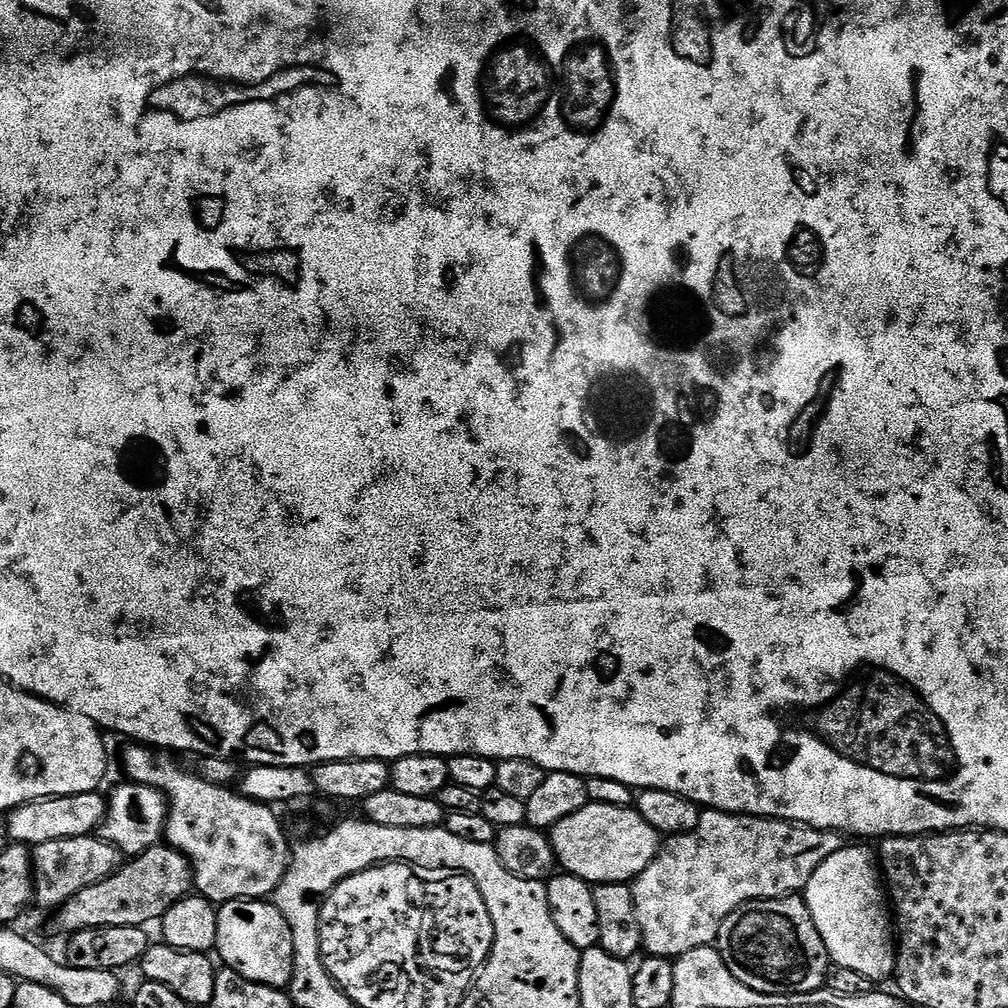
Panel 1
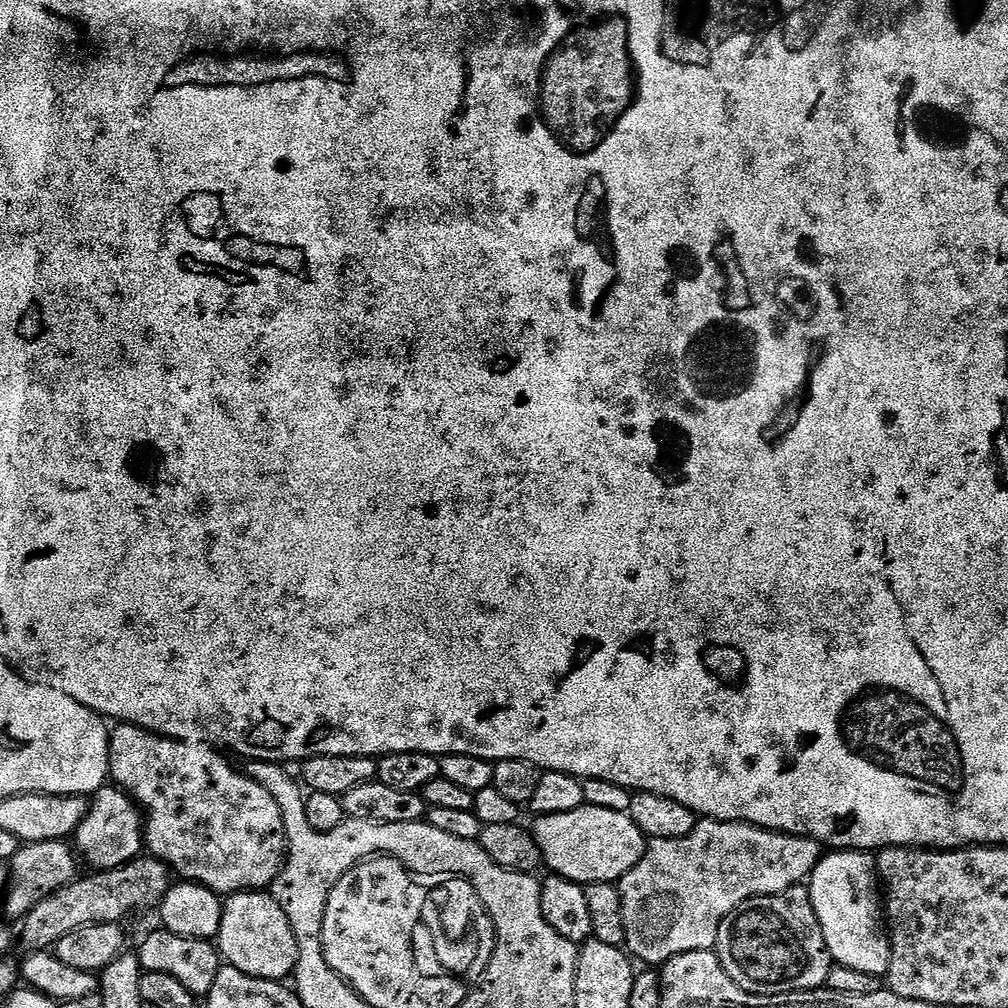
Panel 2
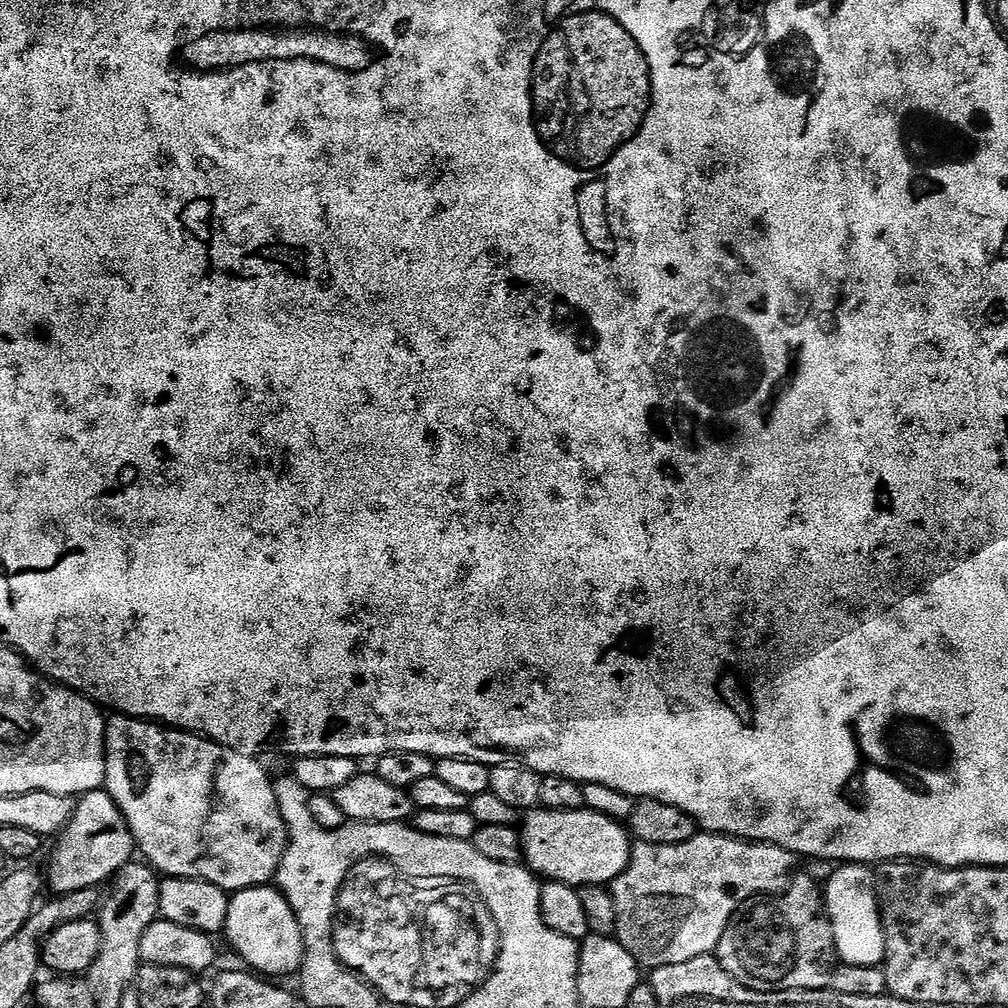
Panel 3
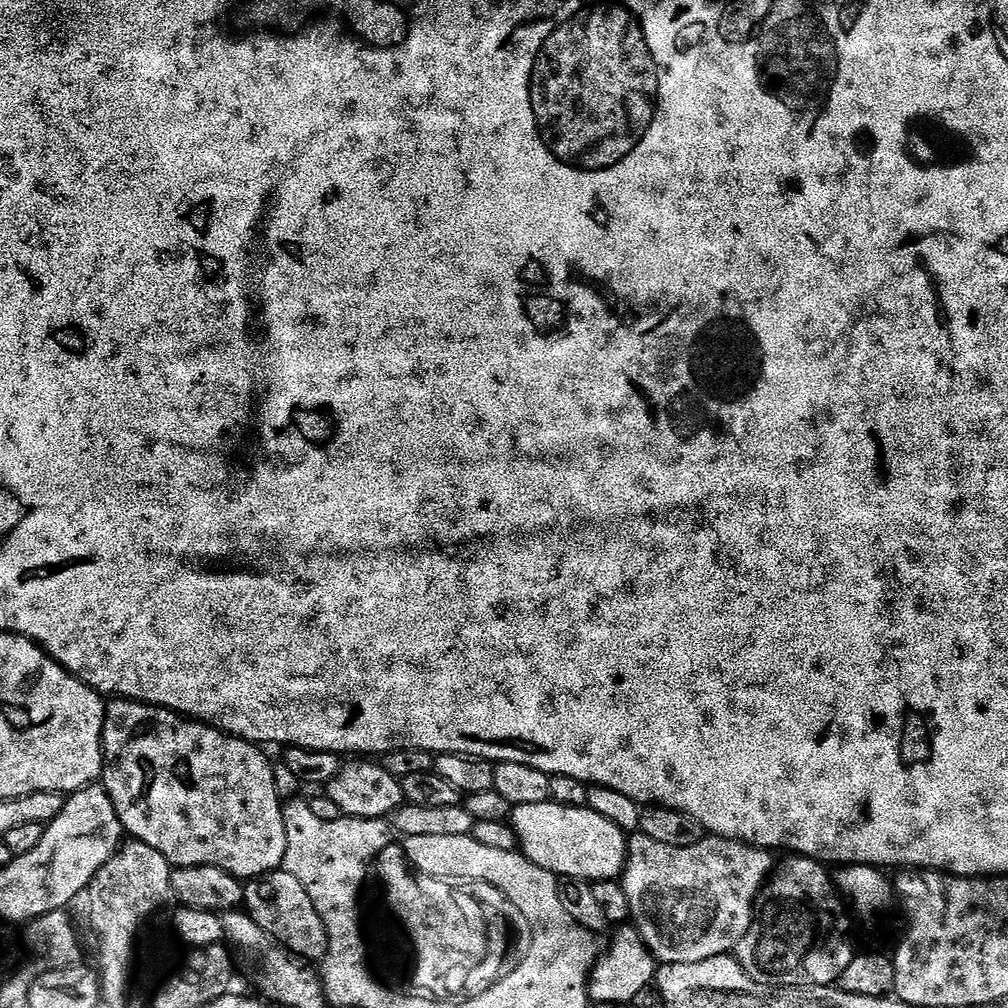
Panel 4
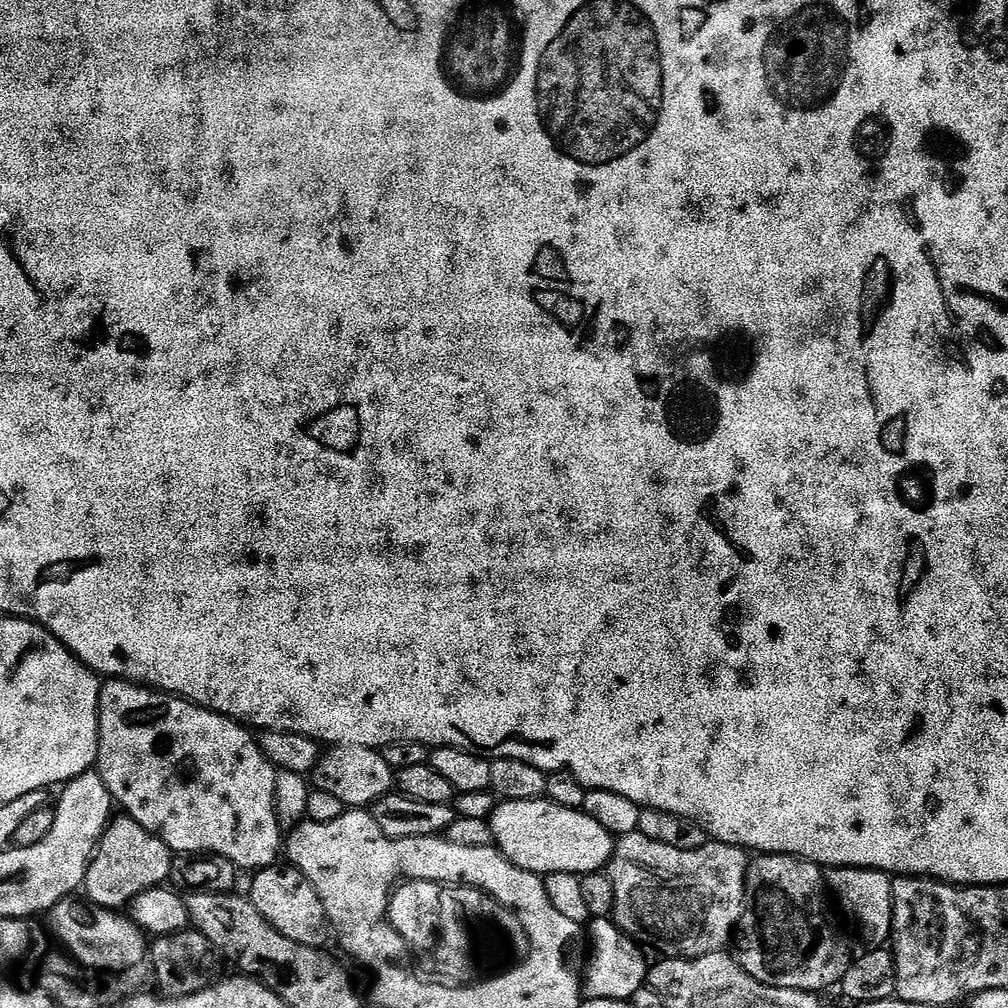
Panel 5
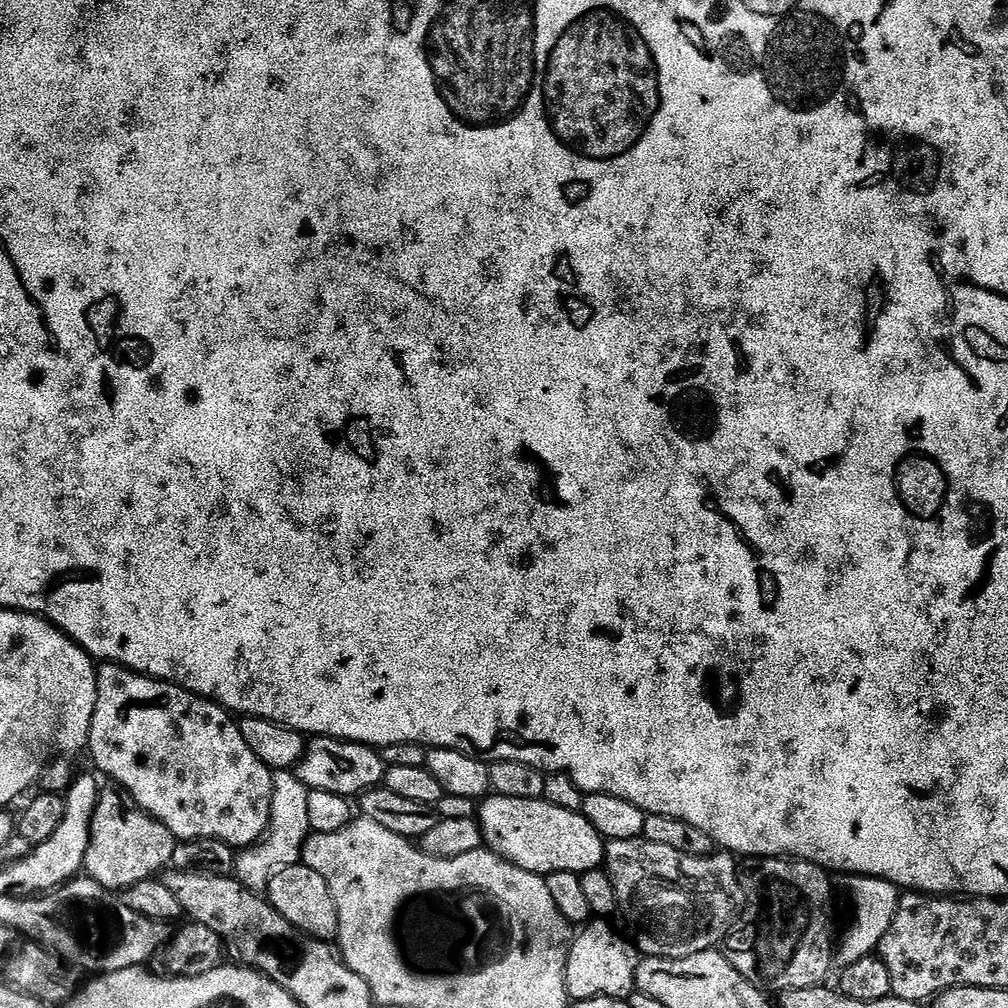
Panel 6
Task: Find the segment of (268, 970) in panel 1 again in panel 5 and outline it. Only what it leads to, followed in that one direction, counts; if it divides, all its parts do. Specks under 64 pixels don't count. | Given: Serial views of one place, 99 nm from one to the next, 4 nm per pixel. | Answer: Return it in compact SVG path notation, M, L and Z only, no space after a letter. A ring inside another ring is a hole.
M280 867L261 868L253 875L256 877L252 880L250 893L252 905L258 910L258 914L262 914L262 918L266 918L266 922L270 922L274 930L278 930L286 938L302 946L323 949L329 933L326 931L326 917L322 898L318 898L318 890L310 886L308 879L297 868Z

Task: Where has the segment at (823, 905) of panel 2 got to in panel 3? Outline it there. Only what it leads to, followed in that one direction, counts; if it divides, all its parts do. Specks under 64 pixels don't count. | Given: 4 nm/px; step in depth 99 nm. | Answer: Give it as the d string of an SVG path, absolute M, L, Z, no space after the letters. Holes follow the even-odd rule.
M844 864L823 885L824 907L834 930L836 955L850 966L883 965L886 942L884 924L880 920L882 905L876 894L876 877L871 867Z

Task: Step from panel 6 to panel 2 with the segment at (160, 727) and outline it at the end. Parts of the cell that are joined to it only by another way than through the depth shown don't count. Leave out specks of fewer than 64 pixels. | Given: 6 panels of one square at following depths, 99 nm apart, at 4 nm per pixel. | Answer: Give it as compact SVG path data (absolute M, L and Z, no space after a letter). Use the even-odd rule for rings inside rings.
M117 723L108 738L111 779L115 787L127 792L142 809L146 817L144 844L151 855L167 864L181 881L201 884L217 894L268 890L286 859L282 810L270 790L244 775L227 758L211 744L172 740L133 724Z

